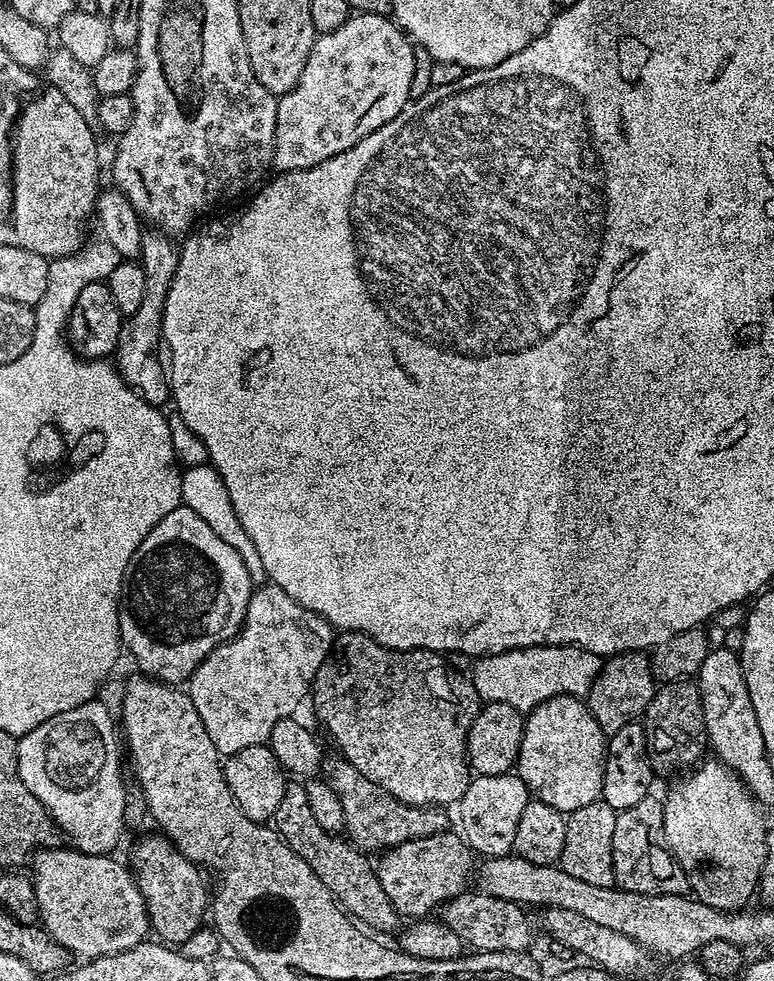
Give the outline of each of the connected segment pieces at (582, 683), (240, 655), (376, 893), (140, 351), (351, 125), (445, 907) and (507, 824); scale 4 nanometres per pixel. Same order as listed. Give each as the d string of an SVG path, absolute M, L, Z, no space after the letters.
M538 644L534 648L515 648L502 654L481 656L473 664L476 665L470 671L470 679L481 701L506 702L506 706L514 706L527 714L555 696L587 697L594 678L598 678L602 660L590 650Z
M269 582L253 591L244 627L239 634L213 650L193 670L186 684L186 691L194 702L194 710L198 710L198 718L202 718L202 726L206 726L206 734L210 734L210 742L214 742L221 757L227 758L238 750L246 750L246 746L269 743L275 723L291 717L303 700L305 703L333 643L334 629L328 620L290 598L286 590Z
M289 783L285 787L282 802L278 802L274 828L292 847L294 854L298 854L298 858L302 858L302 862L306 862L306 866L310 866L310 870L314 870L314 874L322 878L322 882L338 901L339 907L353 921L359 922L373 933L392 931L395 933L401 927L402 917L390 902L390 898L386 898L386 890L382 890L382 882L378 882L373 861L368 861L364 857L367 855L357 845L318 826L310 810L310 801L306 798L303 783Z
M144 230L141 234L141 250L138 263L146 274L146 298L142 298L138 310L121 323L118 348L114 364L120 377L148 404L167 405L170 400L170 381L165 361L162 359L162 314L170 282L176 273L180 254L173 241L159 230Z
M361 12L349 15L346 23L340 26L338 30L319 33L314 46L310 50L310 58L306 58L306 70L302 70L302 78L298 78L294 90L290 90L287 94L277 99L276 137L274 138L274 150L272 151L272 168L277 173L293 172L299 168L313 168L330 158L334 158L338 154L342 154L346 150L350 150L358 142L362 142L362 138L366 138L370 134L374 134L374 130L386 126L386 122L394 119L410 103L408 95L410 94L410 80L414 75L414 68L415 47L412 41L405 36L404 29L396 23L395 19L379 12Z
M465 890L452 900L445 900L439 909L438 918L469 949L478 952L523 952L531 949L532 924L523 907L497 896L490 896L483 890Z
M473 775L466 786L466 794L462 794L458 802L459 831L465 845L473 853L481 852L481 857L484 858L509 855L514 849L514 834L518 830L518 821L522 818L522 810L526 810L529 799L528 787L521 782L519 775Z

